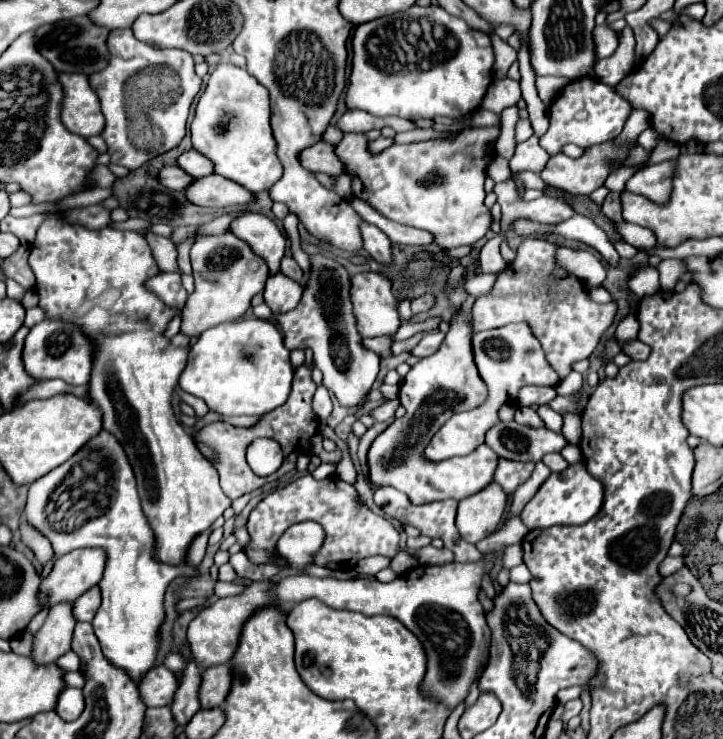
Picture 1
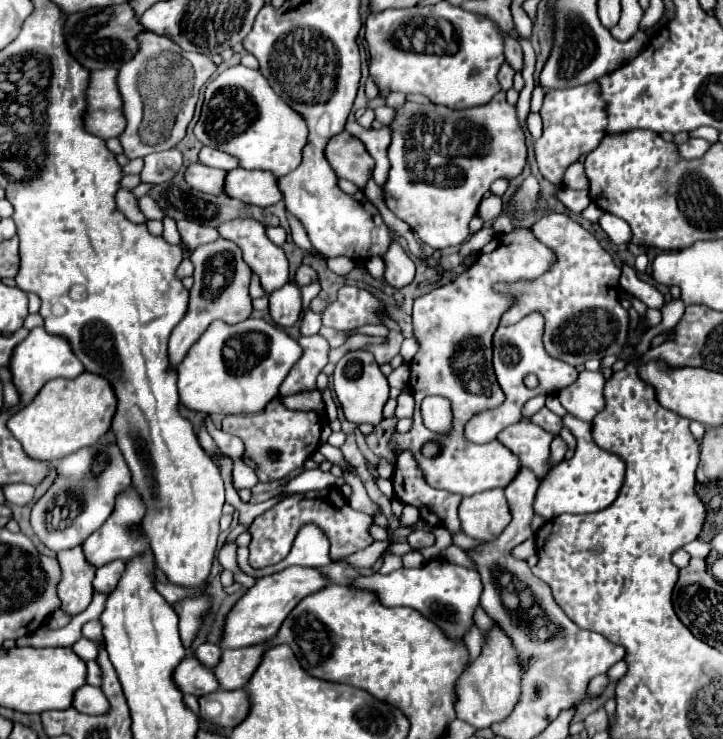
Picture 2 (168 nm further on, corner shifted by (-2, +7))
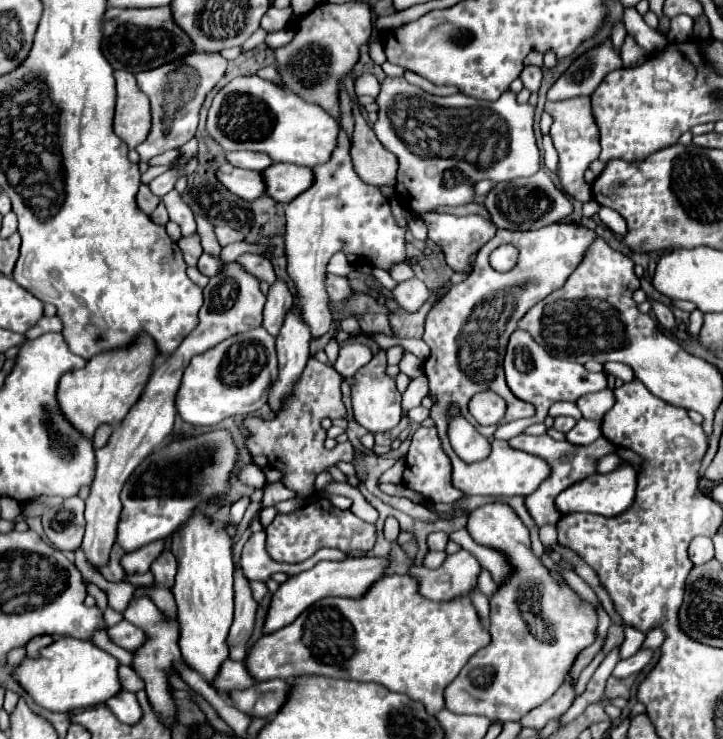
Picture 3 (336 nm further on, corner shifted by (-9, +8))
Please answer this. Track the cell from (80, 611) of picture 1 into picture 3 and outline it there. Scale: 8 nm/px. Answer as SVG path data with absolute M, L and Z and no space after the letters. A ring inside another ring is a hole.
M159 541L159 543L153 543L153 545L145 545L143 549L137 549L135 553L125 553L121 557L125 577L131 577L135 573L145 573L163 549L165 549L165 541Z

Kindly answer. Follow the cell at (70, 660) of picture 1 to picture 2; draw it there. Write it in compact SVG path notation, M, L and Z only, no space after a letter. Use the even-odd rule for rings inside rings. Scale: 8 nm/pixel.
M80 638L72 650L82 658L82 660L96 660L96 654L98 654L98 648L104 646L104 638L102 640L90 640L90 638Z

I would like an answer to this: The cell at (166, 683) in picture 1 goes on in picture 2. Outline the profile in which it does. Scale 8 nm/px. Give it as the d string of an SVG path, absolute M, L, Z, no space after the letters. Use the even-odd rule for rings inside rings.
M194 656L184 658L184 664L176 668L176 684L180 686L180 690L184 690L184 694L194 694L194 696L204 696L220 690L214 670L204 666Z

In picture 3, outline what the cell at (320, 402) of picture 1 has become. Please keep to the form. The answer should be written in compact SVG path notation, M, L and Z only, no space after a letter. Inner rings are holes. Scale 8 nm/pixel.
M347 341L339 349L339 357L335 363L335 369L343 377L351 377L359 367L371 361L371 349L367 345L359 345L355 341Z

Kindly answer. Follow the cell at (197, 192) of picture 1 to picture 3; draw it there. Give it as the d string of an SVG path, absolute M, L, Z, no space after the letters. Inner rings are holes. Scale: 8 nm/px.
M275 163L261 173L267 185L265 195L271 195L271 199L281 203L293 201L299 193L303 193L313 183L311 169L293 163Z

